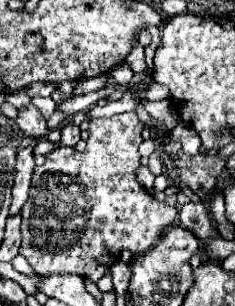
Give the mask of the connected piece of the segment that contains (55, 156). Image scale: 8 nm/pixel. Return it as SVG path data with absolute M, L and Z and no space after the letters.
M136 112L94 118L84 152L60 146L46 156L44 166L36 166L30 198L22 208L20 246L20 254L36 274L70 272L98 282L110 274L110 266L122 250L134 254L150 250L164 226L176 220L176 206L158 202L136 180L142 128Z

